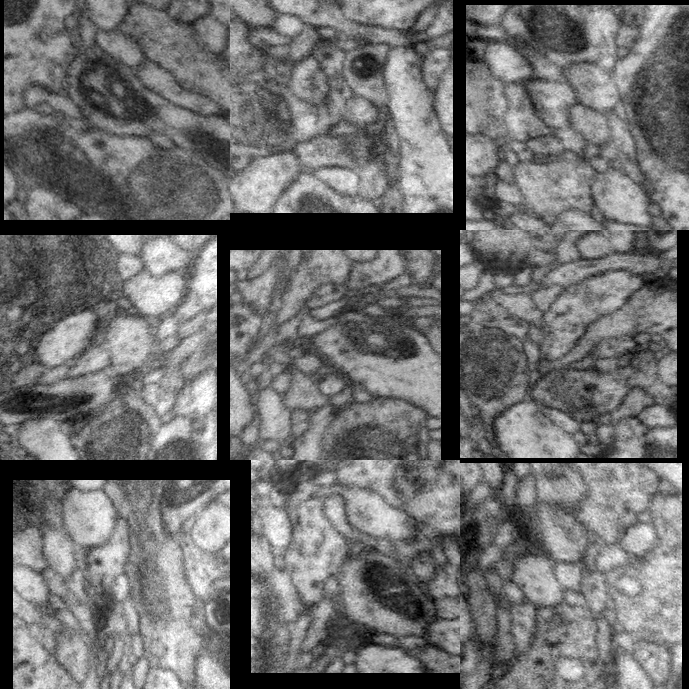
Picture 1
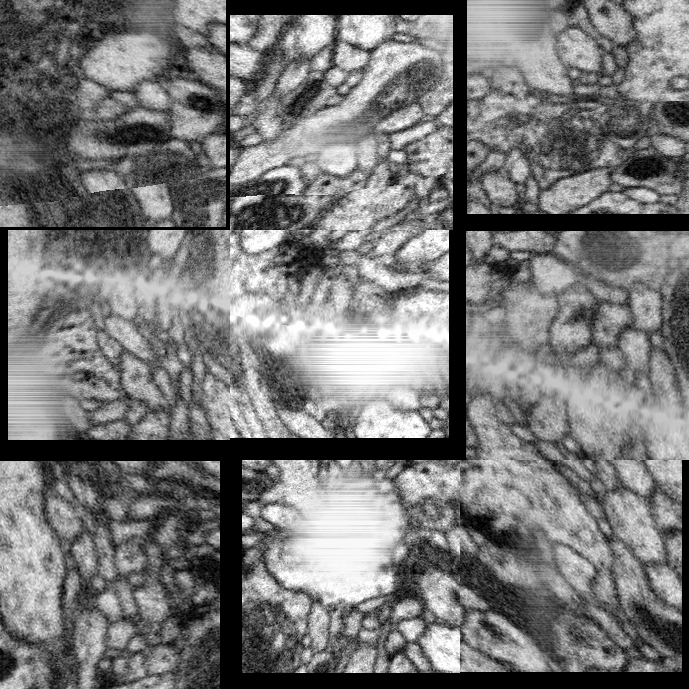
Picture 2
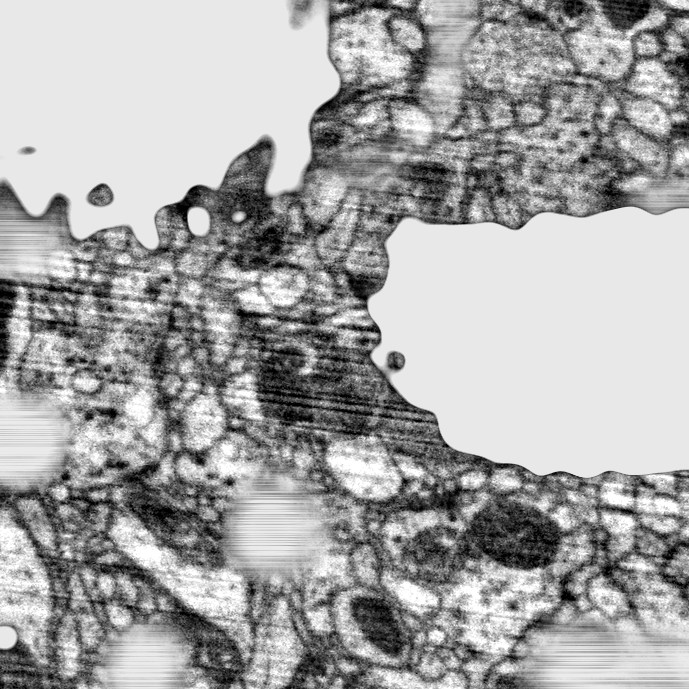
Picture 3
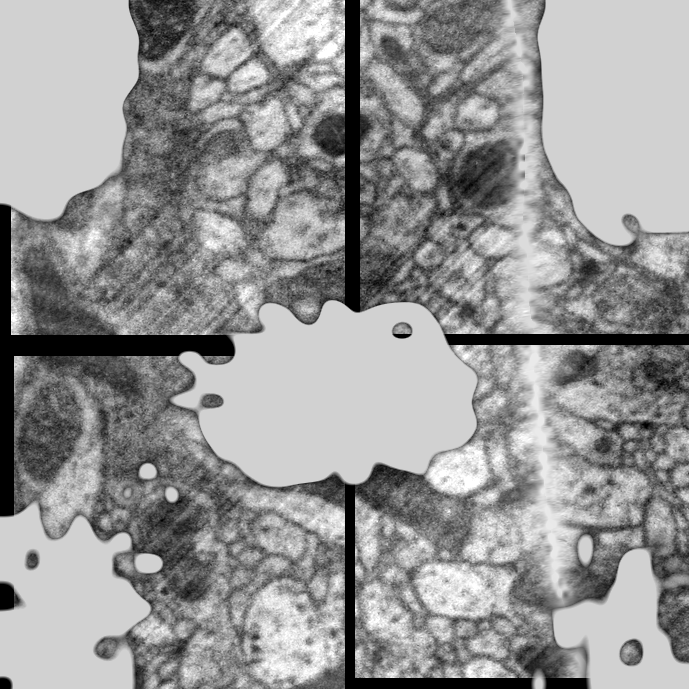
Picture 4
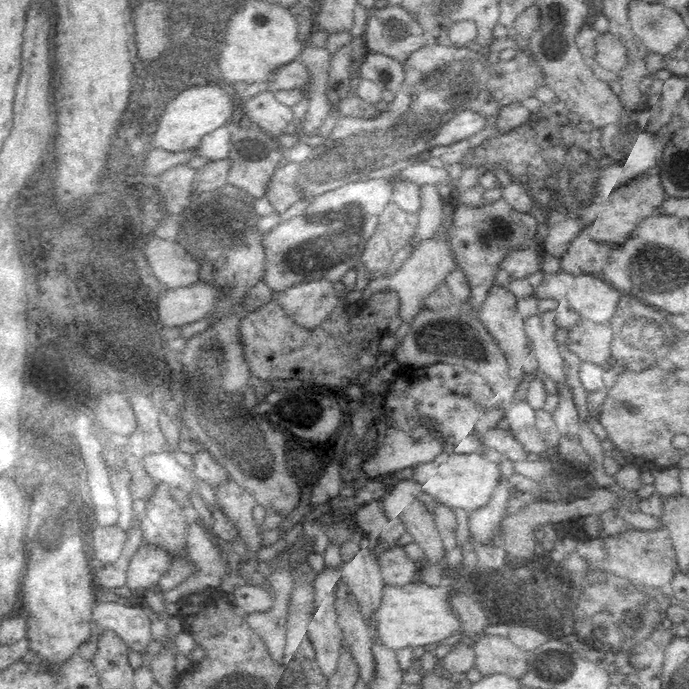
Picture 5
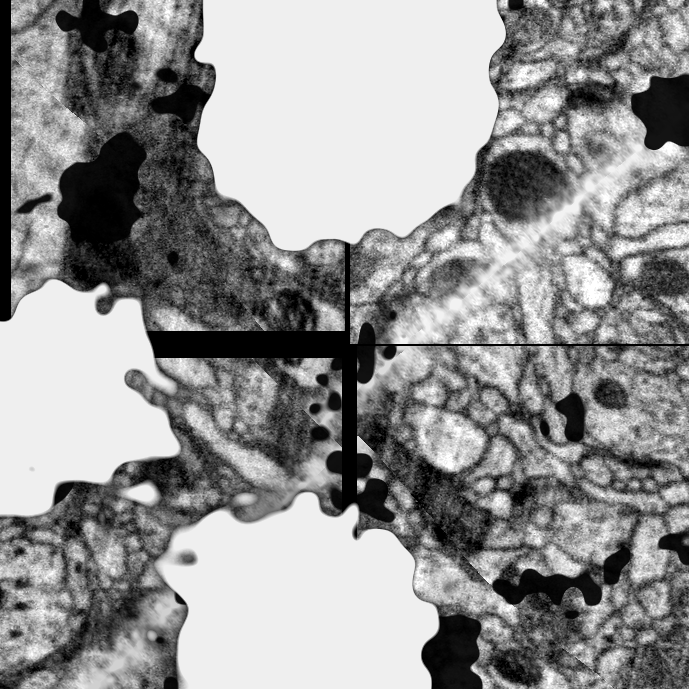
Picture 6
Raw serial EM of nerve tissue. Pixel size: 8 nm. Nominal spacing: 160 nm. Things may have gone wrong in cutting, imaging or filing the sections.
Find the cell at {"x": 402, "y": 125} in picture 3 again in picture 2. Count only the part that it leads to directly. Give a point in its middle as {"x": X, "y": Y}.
{"x": 338, "y": 160}

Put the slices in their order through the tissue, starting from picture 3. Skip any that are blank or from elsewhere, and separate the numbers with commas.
3, 1, 2, 5, 6, 4

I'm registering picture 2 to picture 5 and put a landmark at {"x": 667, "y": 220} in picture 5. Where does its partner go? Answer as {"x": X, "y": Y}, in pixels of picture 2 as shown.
{"x": 629, "y": 204}

